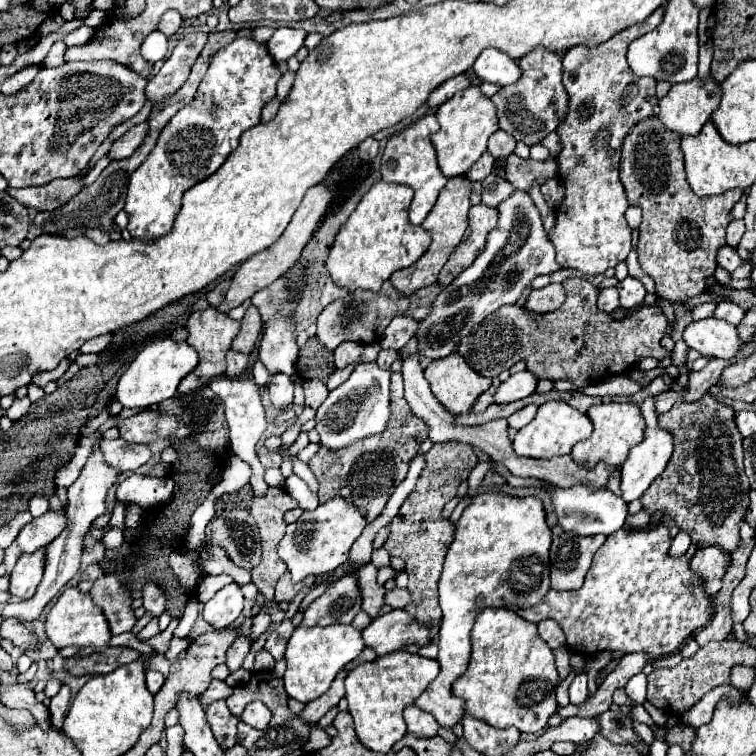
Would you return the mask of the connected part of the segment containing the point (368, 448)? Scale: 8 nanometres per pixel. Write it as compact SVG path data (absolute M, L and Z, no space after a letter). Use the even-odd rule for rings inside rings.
M392 373L392 383L390 383L390 423L380 435L372 435L368 439L356 441L340 451L330 453L328 449L320 449L312 459L310 459L310 469L316 475L320 483L318 499L320 503L326 503L334 497L344 497L346 501L354 503L364 515L368 523L372 523L382 509L386 507L390 495L394 489L404 481L408 473L408 463L414 455L418 455L420 443L428 437L428 427L426 421L420 421L408 407L402 391L402 375Z

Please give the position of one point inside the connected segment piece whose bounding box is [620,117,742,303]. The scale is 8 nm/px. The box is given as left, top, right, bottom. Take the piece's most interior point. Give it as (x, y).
(680, 233)

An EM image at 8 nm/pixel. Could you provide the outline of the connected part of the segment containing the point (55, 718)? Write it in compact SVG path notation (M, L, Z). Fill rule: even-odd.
M64 683L64 685L60 687L60 691L50 699L50 705L48 705L50 717L52 717L52 727L54 727L54 729L60 729L60 727L62 727L68 701L70 701L70 687Z

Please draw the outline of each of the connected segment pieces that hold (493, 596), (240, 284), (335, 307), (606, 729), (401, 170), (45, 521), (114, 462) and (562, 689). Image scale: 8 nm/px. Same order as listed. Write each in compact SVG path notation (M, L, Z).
M482 493L472 499L472 503L464 509L462 517L456 523L454 541L446 553L444 569L438 581L438 603L442 609L442 623L440 623L440 637L438 637L438 663L440 675L420 693L414 701L416 707L432 713L442 727L452 729L464 717L462 699L452 697L450 689L452 683L466 671L470 661L470 629L474 625L474 617L484 607L494 609L522 609L534 607L546 591L550 591L550 543L552 533L546 525L544 505L536 497L512 497L506 493Z
M318 183L318 185L310 187L310 189L306 191L306 195L304 195L300 207L296 209L296 213L294 213L290 225L288 225L286 231L282 233L282 237L280 237L274 245L270 245L270 247L264 249L262 253L256 253L254 257L246 259L246 261L238 267L238 271L236 271L234 277L232 277L232 285L230 285L230 289L228 289L228 293L226 293L226 299L224 299L216 309L222 311L222 313L226 313L226 311L238 307L240 303L244 303L246 299L250 299L256 291L260 291L260 289L268 287L270 283L274 283L276 279L280 279L280 277L298 261L298 257L300 257L304 245L310 241L310 237L312 237L312 233L314 233L314 229L316 229L316 225L318 225L318 221L324 217L330 199L332 199L332 191L330 191L324 183Z
M388 281L382 285L380 291L366 291L366 289L356 289L354 293L350 293L346 299L342 301L334 301L330 303L318 317L316 325L316 337L320 343L324 343L326 349L336 349L342 341L360 341L360 343L372 343L372 341L380 341L382 333L386 329L386 325L396 317L396 315L406 315L412 317L416 321L424 319L430 311L430 305L434 301L434 297L442 291L442 287L436 285L428 285L416 293L412 293L410 297L400 295Z
M608 709L602 715L596 717L600 725L600 735L610 739L612 743L630 743L634 745L638 741L638 735L632 729L632 721L622 715L618 709Z
M426 115L420 117L414 125L410 125L408 129L392 135L388 139L388 145L384 149L382 155L382 165L380 165L380 173L382 173L382 181L388 183L400 183L400 185L408 185L414 189L414 199L408 211L410 223L412 225L420 225L424 221L424 217L430 213L430 209L436 203L436 197L440 193L440 189L446 185L446 177L438 171L438 163L436 163L436 151L432 147L430 141L430 133L438 131L440 125L436 121L434 115Z
M48 511L42 517L32 519L26 527L22 527L22 531L16 537L16 543L22 553L34 553L46 547L50 541L54 541L64 527L66 527L64 511L62 513Z
M100 439L100 451L104 461L120 475L134 473L150 459L150 449L146 445L126 443L124 439Z
M571 669L568 677L566 677L566 679L564 679L564 681L562 681L562 683L560 683L560 685L558 685L558 687L556 688L556 700L559 706L563 707L570 703L568 688L570 686L570 683L572 683L572 679L574 679L574 677L576 676L574 674L575 671Z

